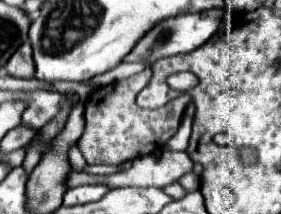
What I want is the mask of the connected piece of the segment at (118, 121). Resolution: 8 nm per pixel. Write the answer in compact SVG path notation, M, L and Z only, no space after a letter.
M143 71L139 75L115 81L101 89L89 93L85 101L85 131L77 141L85 161L89 165L119 165L125 161L133 161L137 157L149 155L163 147L179 129L183 111L191 97L179 95L159 109L141 109L135 103L137 93L149 83L151 71Z

